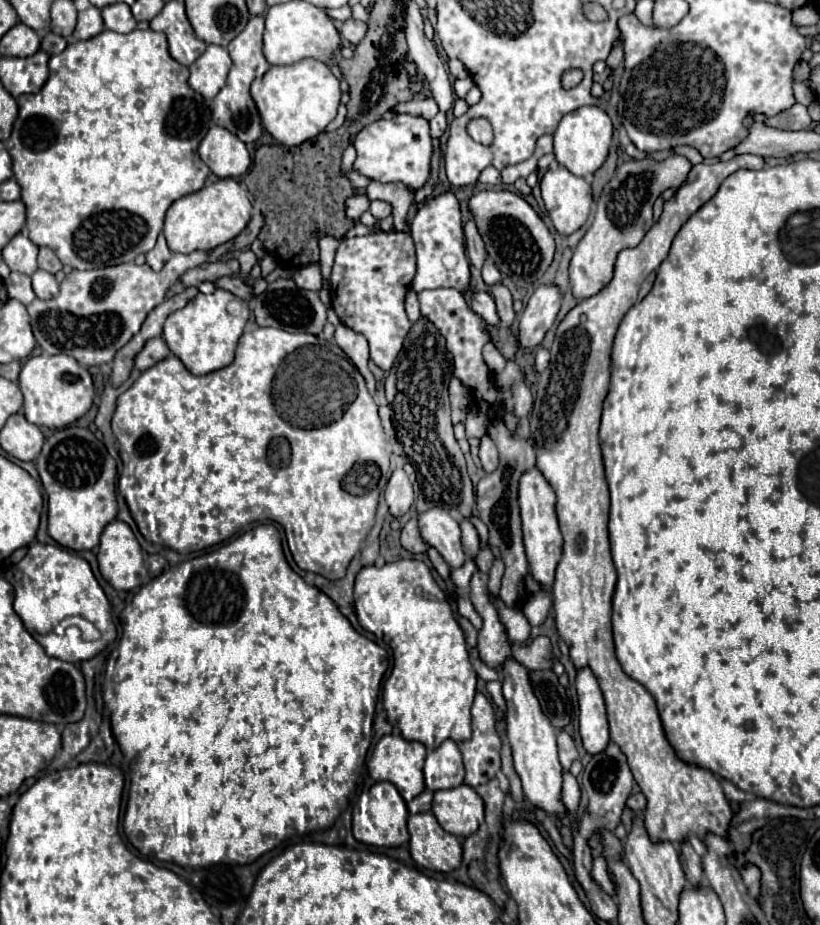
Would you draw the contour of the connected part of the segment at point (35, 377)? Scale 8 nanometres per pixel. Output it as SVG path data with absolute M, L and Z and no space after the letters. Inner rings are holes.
M47 355L29 357L19 373L19 387L25 397L23 413L29 423L43 425L49 429L61 429L83 417L93 403L93 381L87 367L79 365L69 355Z

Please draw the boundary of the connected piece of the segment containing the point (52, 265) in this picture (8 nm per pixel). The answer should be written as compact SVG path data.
M41 247L41 249L39 249L39 259L37 259L37 263L39 263L39 269L49 271L49 273L57 273L57 271L63 269L61 261L57 259L57 255L55 255L49 247Z

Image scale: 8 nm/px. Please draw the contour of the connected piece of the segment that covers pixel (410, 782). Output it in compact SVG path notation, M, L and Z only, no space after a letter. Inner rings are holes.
M393 733L393 735L385 735L373 749L373 755L367 763L369 775L375 781L389 781L397 787L397 791L401 793L401 797L405 801L411 801L413 797L417 797L419 793L425 791L425 781L423 781L423 763L425 763L425 747L417 741L405 741L401 735Z

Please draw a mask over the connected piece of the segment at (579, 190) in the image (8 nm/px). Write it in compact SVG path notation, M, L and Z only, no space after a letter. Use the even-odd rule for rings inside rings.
M553 167L541 179L541 195L559 235L571 235L585 225L593 205L587 179L569 173L565 167Z

